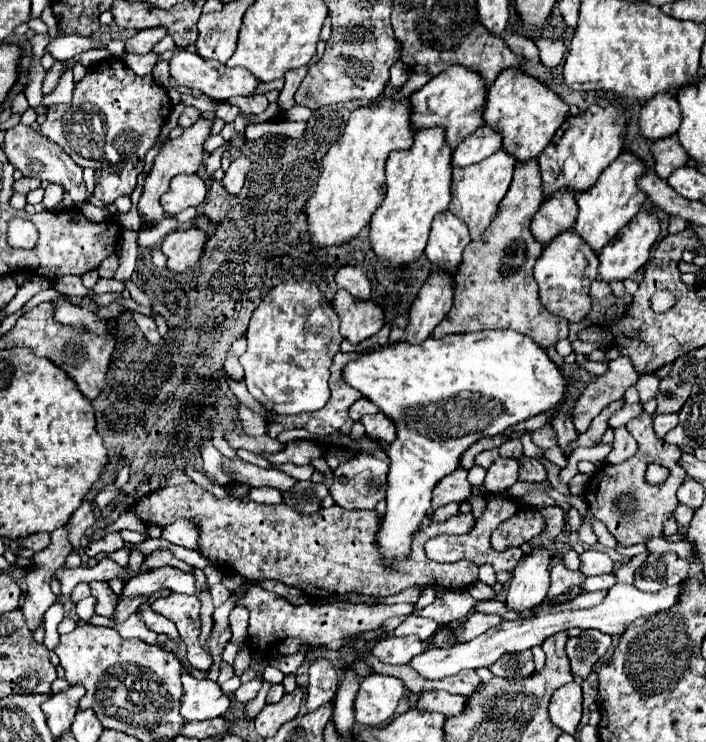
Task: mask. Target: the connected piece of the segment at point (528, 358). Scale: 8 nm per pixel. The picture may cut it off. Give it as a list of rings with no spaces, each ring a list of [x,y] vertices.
[[[510,329],[446,335],[442,339],[428,337],[416,345],[408,341],[388,343],[380,349],[372,349],[372,353],[368,351],[358,359],[348,361],[344,365],[342,379],[350,387],[358,389],[396,425],[396,439],[386,451],[390,457],[386,489],[388,509],[378,531],[380,553],[388,565],[398,565],[410,553],[412,533],[420,529],[426,513],[432,509],[430,499],[434,485],[460,467],[462,453],[484,437],[494,437],[528,417],[552,409],[566,397],[566,387],[570,383],[540,345]]]

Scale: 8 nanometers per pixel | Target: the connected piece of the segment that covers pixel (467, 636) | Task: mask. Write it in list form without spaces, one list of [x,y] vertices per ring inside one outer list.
[[[474,611],[474,613],[470,613],[468,621],[466,621],[460,629],[456,629],[454,641],[456,641],[456,643],[472,641],[474,637],[486,633],[488,629],[496,627],[496,625],[502,623],[502,621],[504,621],[504,619],[498,617],[498,615],[488,615],[488,613],[476,613],[476,611]]]

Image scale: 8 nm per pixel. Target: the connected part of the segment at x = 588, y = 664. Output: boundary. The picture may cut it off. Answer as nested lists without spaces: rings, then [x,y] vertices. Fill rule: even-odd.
[[[588,631],[580,633],[578,637],[570,637],[566,641],[566,655],[572,663],[572,675],[588,677],[594,663],[608,651],[610,643],[612,637],[598,631]]]

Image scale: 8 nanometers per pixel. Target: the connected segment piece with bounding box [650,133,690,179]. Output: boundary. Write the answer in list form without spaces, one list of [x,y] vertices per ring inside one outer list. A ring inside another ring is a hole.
[[[676,133],[652,143],[650,151],[656,161],[656,173],[662,179],[666,179],[674,169],[684,167],[690,161],[690,157],[684,151],[684,147],[680,145],[680,139],[676,137]]]

